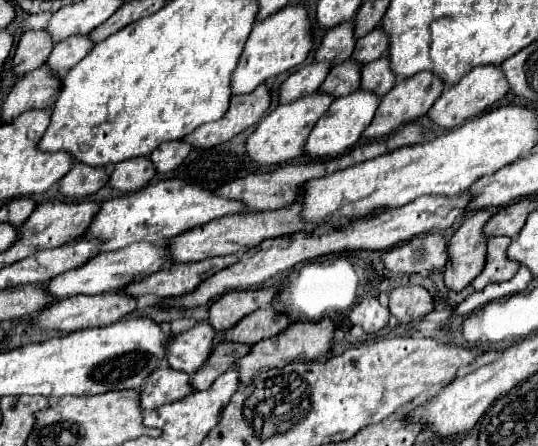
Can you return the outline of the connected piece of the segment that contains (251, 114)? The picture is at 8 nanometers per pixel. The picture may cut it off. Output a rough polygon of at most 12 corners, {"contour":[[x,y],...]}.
{"contour":[[267,84],[233,96],[221,120],[201,124],[185,142],[211,148],[257,124],[271,104]]}

